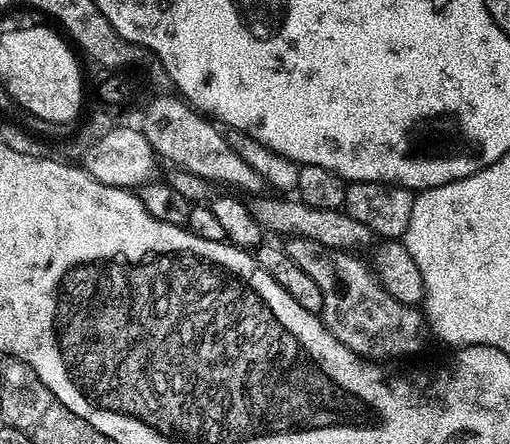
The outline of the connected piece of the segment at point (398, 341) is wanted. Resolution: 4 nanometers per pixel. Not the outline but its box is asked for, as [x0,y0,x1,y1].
[283,238,427,360]

